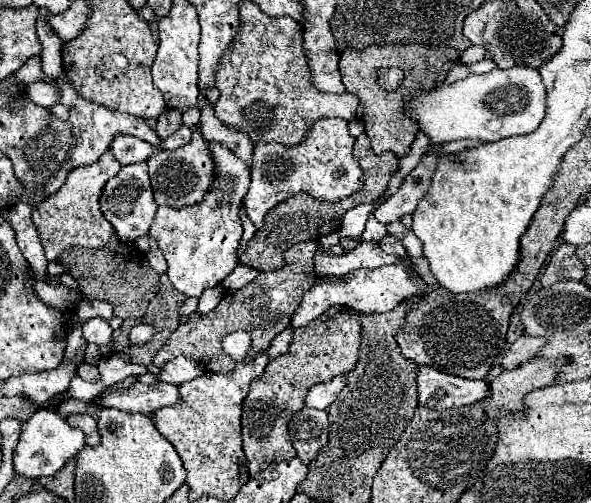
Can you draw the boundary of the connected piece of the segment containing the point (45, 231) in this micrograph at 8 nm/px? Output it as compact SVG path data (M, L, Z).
M106 151L106 155L102 155L102 161L94 163L94 167L74 169L58 193L54 193L50 199L44 199L44 203L32 209L32 221L36 225L36 231L48 261L58 259L70 247L102 249L110 241L114 227L106 221L100 209L100 195L108 179L116 177L118 171L120 171L120 165L114 163L114 155Z

